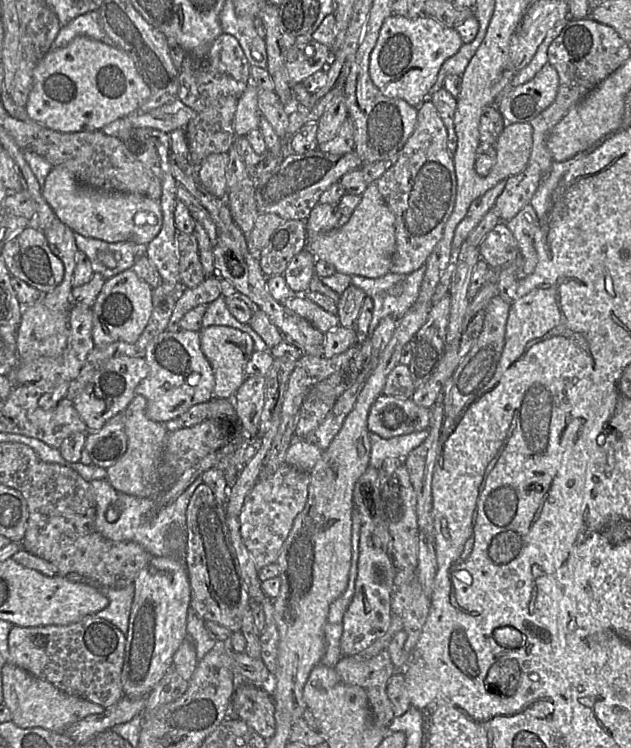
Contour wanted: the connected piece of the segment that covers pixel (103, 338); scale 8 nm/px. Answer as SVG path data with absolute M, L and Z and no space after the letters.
M133 268L107 279L93 306L92 337L95 348L114 342L134 343L146 328L153 310L153 288L138 278Z

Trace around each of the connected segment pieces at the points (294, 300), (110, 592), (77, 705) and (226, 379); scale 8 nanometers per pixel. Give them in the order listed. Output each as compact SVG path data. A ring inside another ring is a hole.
M297 295L286 300L283 302L283 305L306 319L316 329L323 333L341 326L337 314L327 312L302 295Z
M133 583L122 589L102 588L100 590L109 599L109 603L94 616L111 622L125 634L135 592Z
M6 663L1 669L3 704L12 714L11 722L21 728L40 727L63 732L70 725L90 715L104 712L105 708L80 697L66 694L51 683L41 680L27 671Z
M213 325L201 330L200 345L214 372L213 397L232 399L247 377L244 367L255 351L254 340L249 334L239 329Z

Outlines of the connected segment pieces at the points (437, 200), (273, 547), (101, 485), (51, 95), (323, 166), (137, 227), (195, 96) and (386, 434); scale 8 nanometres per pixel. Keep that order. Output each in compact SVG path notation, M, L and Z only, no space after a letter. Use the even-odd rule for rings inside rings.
M429 99L423 101L418 107L415 130L398 152L396 163L376 181L379 192L395 217L392 273L410 274L427 263L454 210L457 179L447 142L448 132L436 107Z
M286 464L265 480L257 481L247 495L238 520L242 540L257 572L270 564L276 564L295 518L306 505L309 483L309 472L299 471Z
M201 477L197 478L173 503L152 512L152 498L138 498L115 490L107 479L90 482L96 502L93 530L112 541L132 541L141 545L150 555L161 557L179 557L184 560L186 548L186 509L195 489L201 485ZM116 505L121 511L119 518L110 523L106 518L109 507Z
M78 36L63 47L50 50L39 61L25 108L32 120L56 132L95 131L131 115L148 96L148 86L125 51Z
M320 150L304 154L287 154L271 171L253 178L254 198L260 214L274 213L285 220L306 220L320 196L343 175L361 168L362 161L354 151L336 155Z
M66 161L61 165L53 167L41 186L41 194L55 216L76 234L100 239L109 243L131 241L138 245L148 244L159 234L163 223L163 214L159 199L133 193L97 190L79 183L74 172L74 161Z
M222 33L213 42L205 57L186 53L178 70L177 98L197 113L201 113L222 97L240 97L249 83L251 67L238 40L232 35Z
M380 395L372 404L367 427L370 433L385 439L427 430L430 408L418 406L411 398Z

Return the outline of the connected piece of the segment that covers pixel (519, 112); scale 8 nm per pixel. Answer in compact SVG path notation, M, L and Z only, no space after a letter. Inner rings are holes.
M546 64L530 81L510 91L499 110L507 124L528 123L554 102L558 88L558 73Z

